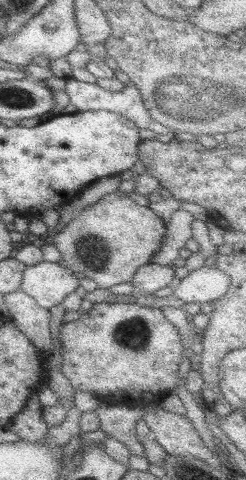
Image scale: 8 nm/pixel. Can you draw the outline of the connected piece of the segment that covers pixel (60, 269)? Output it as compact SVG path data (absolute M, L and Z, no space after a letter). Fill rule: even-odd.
M45 260L25 266L20 283L21 291L47 310L60 304L77 286L78 274L74 270L62 263Z

